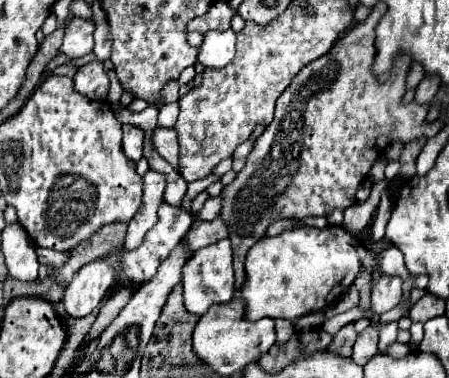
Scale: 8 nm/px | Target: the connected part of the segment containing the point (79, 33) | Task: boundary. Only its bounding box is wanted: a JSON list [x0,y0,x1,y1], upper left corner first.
[61,17,95,59]

